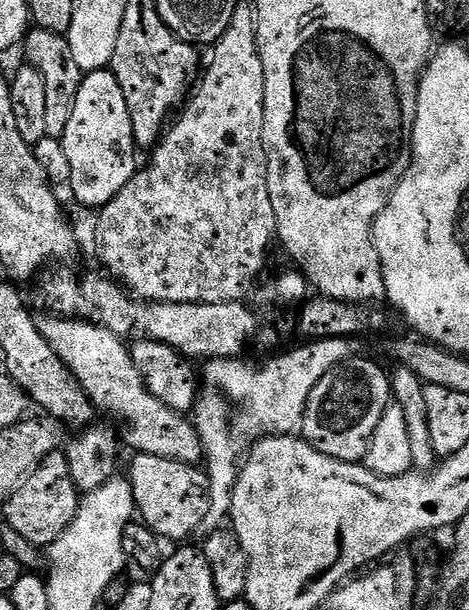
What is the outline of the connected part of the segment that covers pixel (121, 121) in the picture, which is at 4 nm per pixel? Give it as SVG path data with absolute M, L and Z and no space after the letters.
M111 68L84 74L62 140L70 162L68 185L77 203L88 209L103 209L138 172L138 146L130 123L130 107L126 107L126 95L122 95L122 87L118 87L118 79Z

